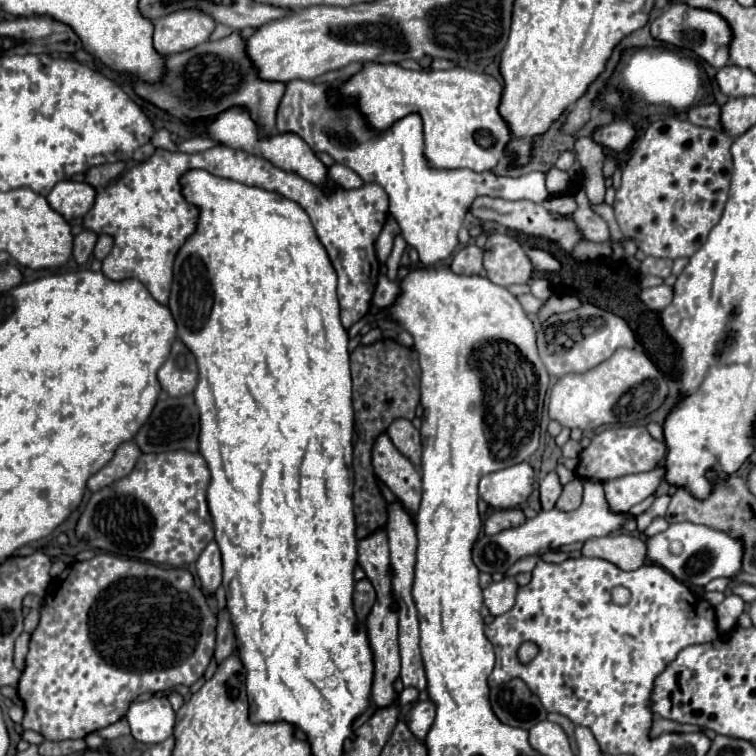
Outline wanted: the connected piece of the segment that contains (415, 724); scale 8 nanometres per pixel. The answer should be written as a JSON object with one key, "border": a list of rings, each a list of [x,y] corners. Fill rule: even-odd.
{"border":[[[419,701],[411,707],[411,711],[407,713],[407,723],[409,723],[409,729],[415,733],[415,737],[419,739],[425,739],[425,735],[429,733],[431,725],[433,725],[433,719],[435,719],[435,703],[433,701]]]}

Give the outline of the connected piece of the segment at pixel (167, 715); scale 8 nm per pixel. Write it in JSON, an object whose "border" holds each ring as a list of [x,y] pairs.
{"border":[[[153,697],[149,701],[133,703],[127,711],[127,721],[135,741],[153,745],[171,737],[175,713],[167,697]]]}

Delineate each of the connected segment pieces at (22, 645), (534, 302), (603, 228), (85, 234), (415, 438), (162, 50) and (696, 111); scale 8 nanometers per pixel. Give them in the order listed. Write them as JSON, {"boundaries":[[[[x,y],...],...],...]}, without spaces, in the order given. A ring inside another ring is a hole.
{"boundaries":[[[[21,633],[19,635],[19,639],[15,641],[15,659],[13,659],[13,663],[15,663],[15,667],[21,671],[25,665],[25,655],[27,655],[27,647],[29,647],[29,633]]],[[[521,295],[521,297],[519,297],[519,303],[523,305],[523,309],[525,309],[527,313],[539,313],[539,309],[545,305],[543,299],[537,299],[537,297],[533,297],[533,295]]],[[[581,205],[571,219],[579,225],[579,229],[583,231],[583,237],[595,243],[611,243],[611,233],[607,223],[589,207],[589,205]]],[[[83,229],[77,237],[75,237],[75,247],[73,247],[73,257],[79,265],[85,265],[91,255],[93,255],[93,249],[95,249],[95,243],[97,243],[97,233],[89,231],[89,229]]],[[[397,419],[387,429],[387,435],[393,441],[393,445],[401,451],[401,455],[405,455],[415,467],[421,465],[421,435],[411,425],[411,421]]],[[[197,9],[175,11],[161,19],[155,19],[153,47],[159,55],[167,57],[173,53],[183,53],[199,43],[205,43],[215,29],[215,21]]],[[[711,103],[711,105],[697,105],[693,109],[689,109],[687,113],[687,119],[699,127],[709,127],[709,129],[715,129],[715,131],[723,131],[723,125],[721,125],[721,109],[719,105]]]]}

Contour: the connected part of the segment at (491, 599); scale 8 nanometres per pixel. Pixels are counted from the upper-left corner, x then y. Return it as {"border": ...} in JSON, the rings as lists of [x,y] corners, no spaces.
{"border":[[[503,577],[499,583],[491,583],[485,591],[485,605],[491,611],[491,615],[503,615],[515,605],[515,595],[517,595],[517,581],[515,577]]]}

